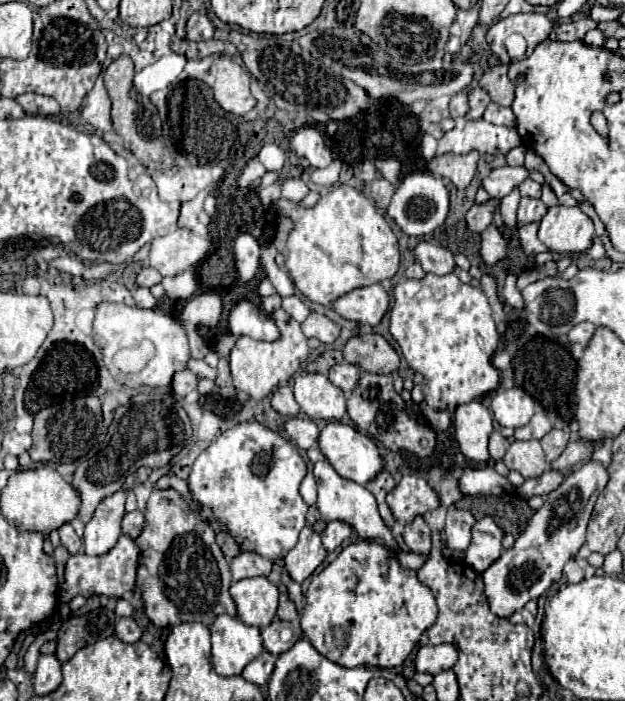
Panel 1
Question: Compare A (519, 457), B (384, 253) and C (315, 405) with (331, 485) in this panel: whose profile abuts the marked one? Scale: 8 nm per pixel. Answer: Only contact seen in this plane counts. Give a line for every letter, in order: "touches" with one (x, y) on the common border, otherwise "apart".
A: apart
B: apart
C: apart

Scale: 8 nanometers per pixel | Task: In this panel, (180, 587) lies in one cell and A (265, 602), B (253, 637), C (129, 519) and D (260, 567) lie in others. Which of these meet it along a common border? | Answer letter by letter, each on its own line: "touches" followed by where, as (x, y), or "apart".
A: touches (232, 598)
B: touches (220, 614)
C: touches (145, 527)
D: touches (230, 571)

